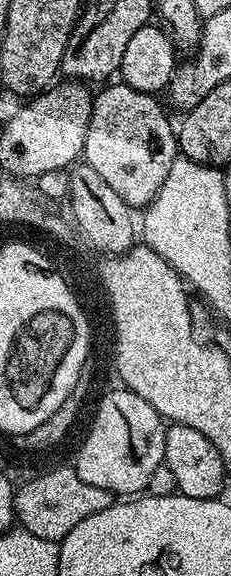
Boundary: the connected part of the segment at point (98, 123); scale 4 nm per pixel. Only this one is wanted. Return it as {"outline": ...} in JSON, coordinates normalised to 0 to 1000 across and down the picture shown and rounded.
{"outline":[[[481,144],[433,155],[446,156],[407,163],[394,179],[385,227],[368,234],[355,278],[403,290],[550,356],[632,359],[680,339],[680,332],[697,332],[697,318],[714,318],[749,276],[779,271],[762,226],[723,212],[723,196],[688,184],[684,167],[615,161],[528,144]]]}

